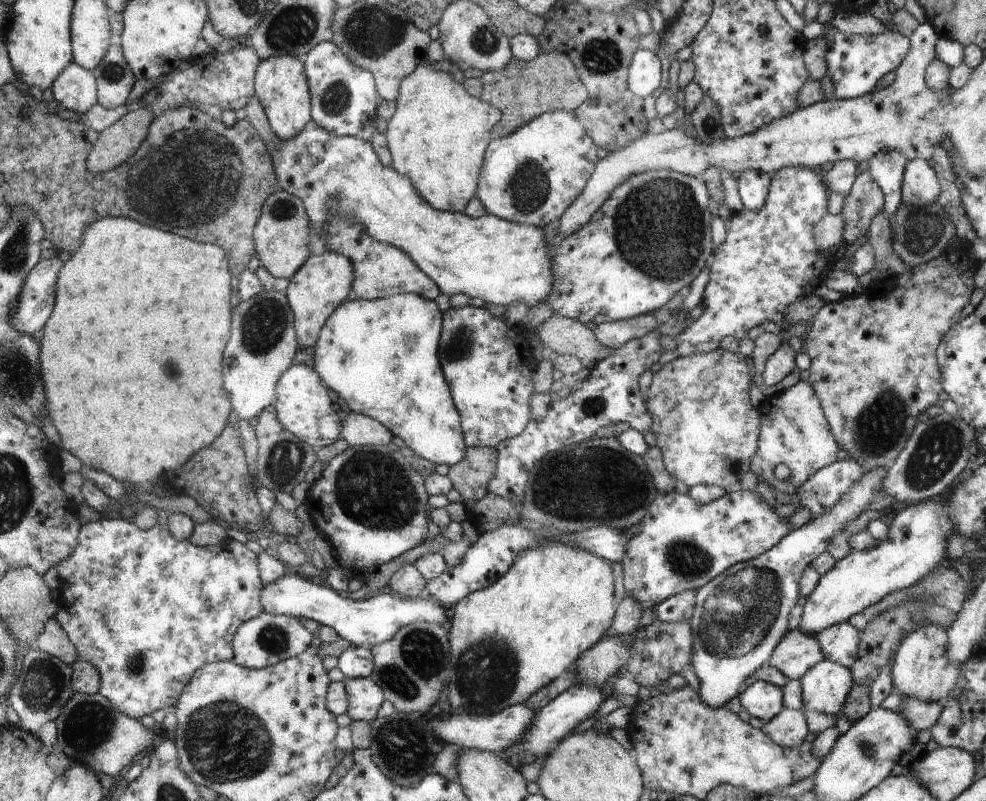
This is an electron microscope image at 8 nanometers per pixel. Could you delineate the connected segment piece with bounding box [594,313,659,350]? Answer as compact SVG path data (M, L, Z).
M652 313L624 321L598 324L594 334L599 342L610 350L621 348L629 341L640 339L658 330L659 325Z

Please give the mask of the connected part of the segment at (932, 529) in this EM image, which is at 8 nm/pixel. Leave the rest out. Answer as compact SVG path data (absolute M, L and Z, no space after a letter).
M943 498L940 502L930 500L904 508L894 518L883 540L877 541L872 549L848 554L819 579L809 598L803 601L803 612L796 630L816 636L826 628L848 622L851 616L880 603L892 592L920 583L947 555L948 538L954 530L947 500Z

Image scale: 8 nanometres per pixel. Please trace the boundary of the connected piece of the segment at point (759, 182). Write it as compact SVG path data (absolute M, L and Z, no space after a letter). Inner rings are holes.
M748 170L740 174L738 178L738 192L742 199L744 209L758 211L765 204L769 194L772 175Z

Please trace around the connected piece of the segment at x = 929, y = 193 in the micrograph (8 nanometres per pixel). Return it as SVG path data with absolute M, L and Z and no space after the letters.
M921 159L906 164L903 176L902 196L904 203L926 205L936 202L940 192L934 170Z

